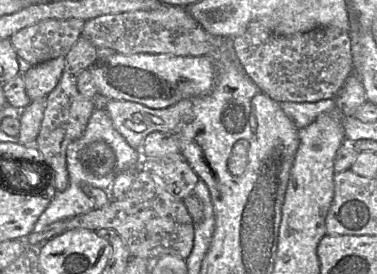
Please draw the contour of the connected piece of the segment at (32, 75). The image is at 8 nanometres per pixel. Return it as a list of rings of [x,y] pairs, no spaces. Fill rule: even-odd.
[[[65,56],[32,65],[22,73],[25,90],[30,101],[46,98],[58,84],[65,67]]]

